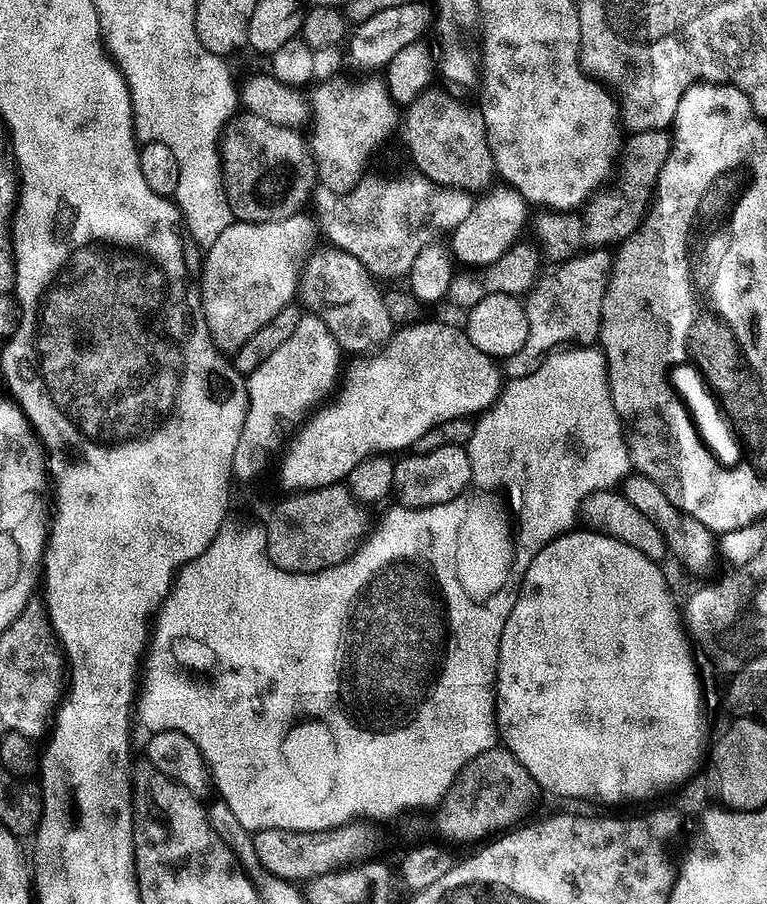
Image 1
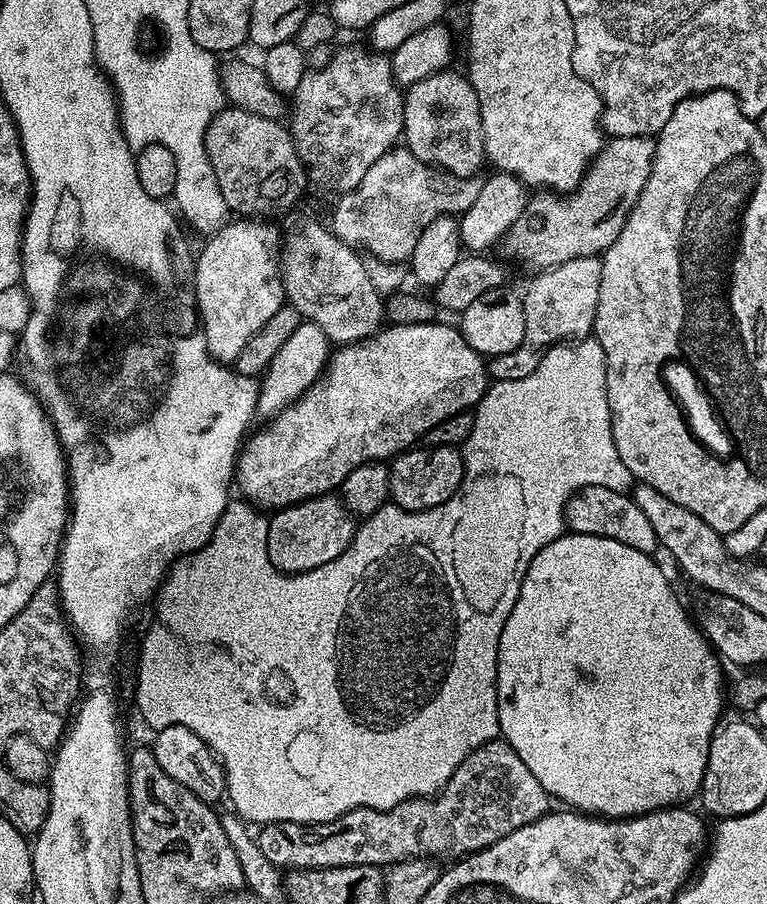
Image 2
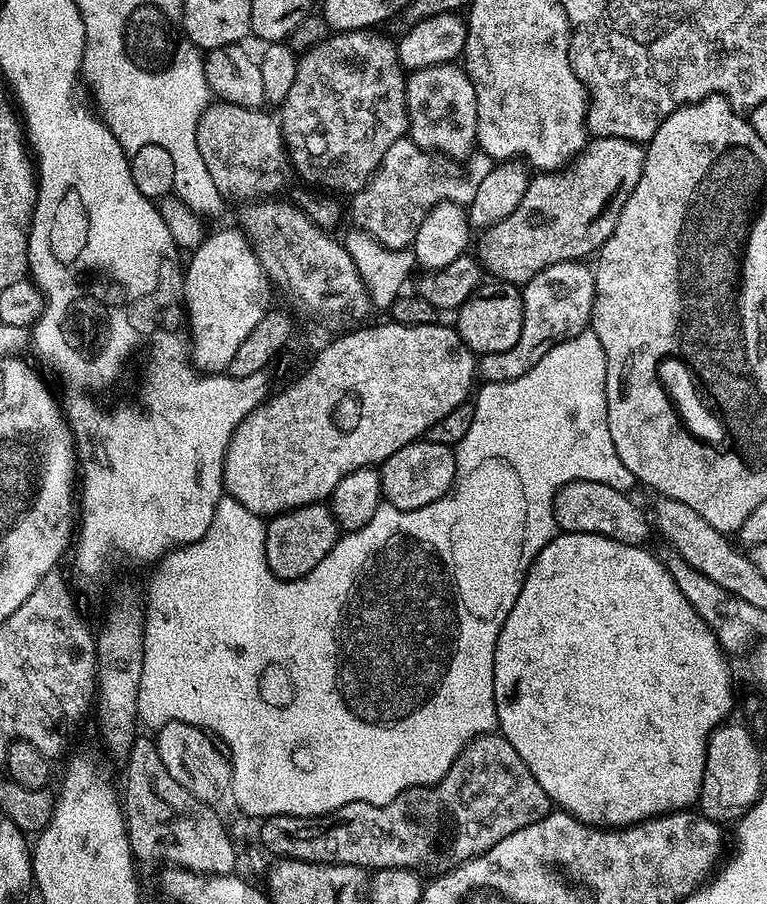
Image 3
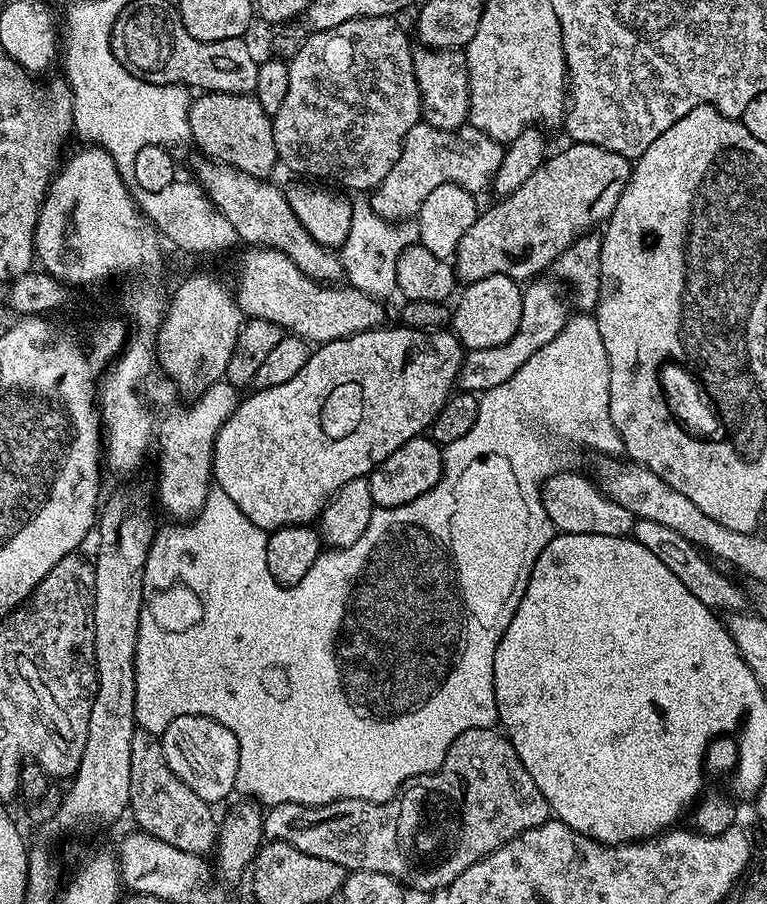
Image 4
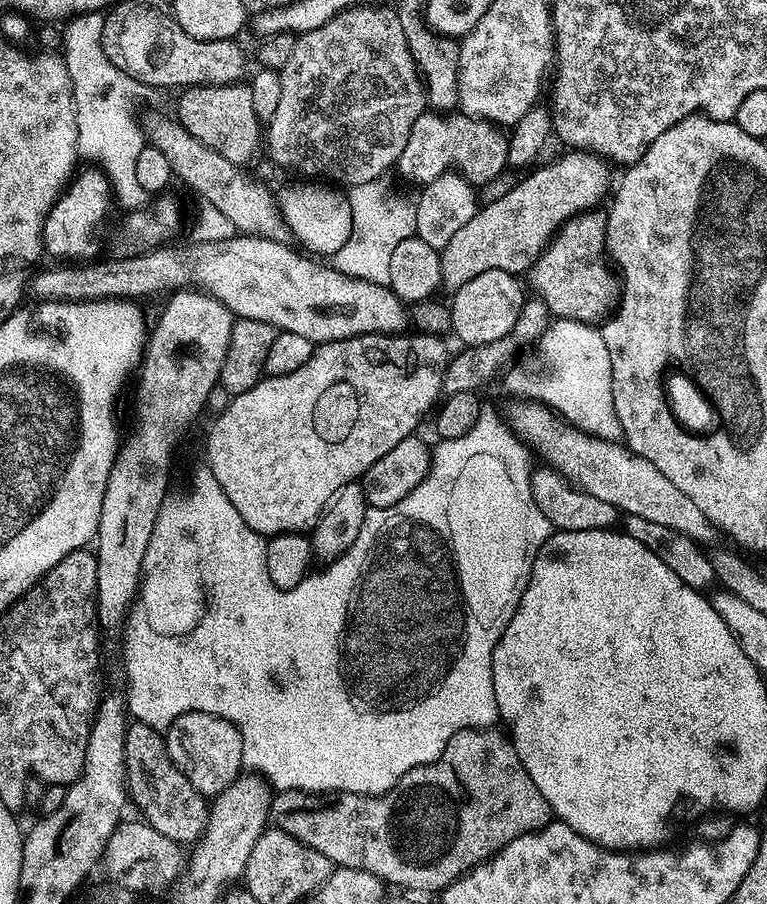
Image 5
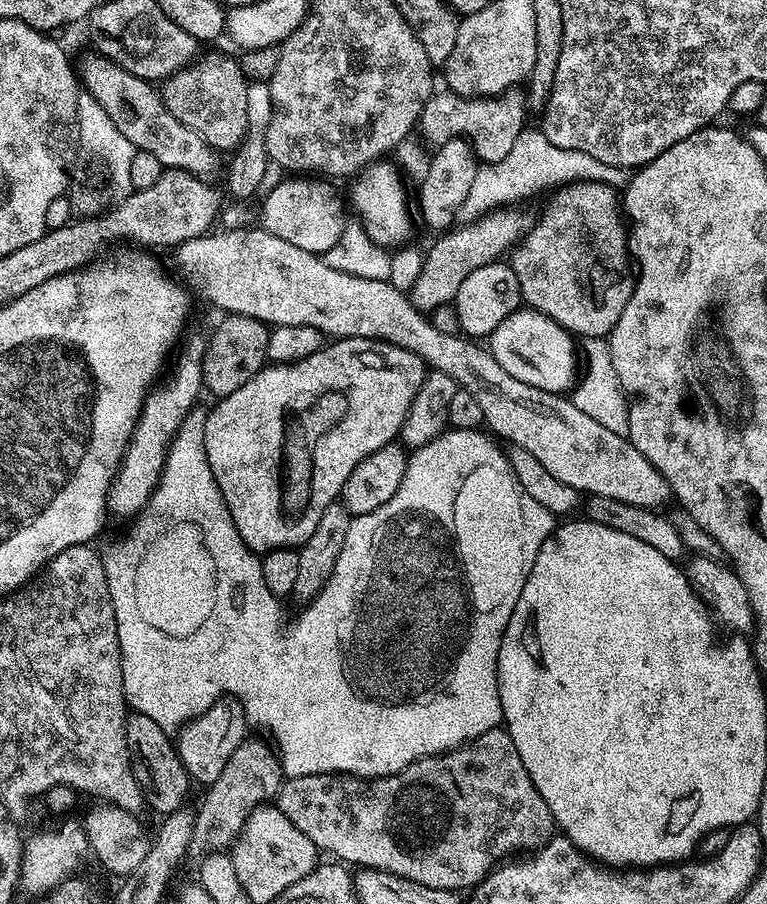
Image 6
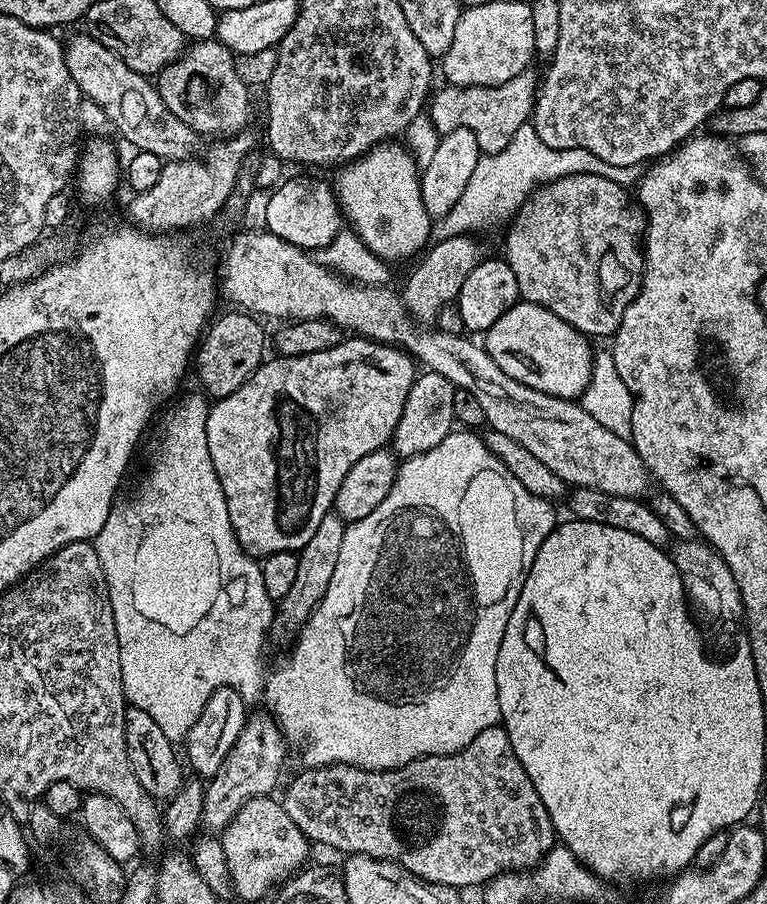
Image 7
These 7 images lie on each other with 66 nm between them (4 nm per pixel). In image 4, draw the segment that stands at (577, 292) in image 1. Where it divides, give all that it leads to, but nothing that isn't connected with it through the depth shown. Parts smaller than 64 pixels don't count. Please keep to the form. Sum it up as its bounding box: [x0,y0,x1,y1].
[456,280,568,394]

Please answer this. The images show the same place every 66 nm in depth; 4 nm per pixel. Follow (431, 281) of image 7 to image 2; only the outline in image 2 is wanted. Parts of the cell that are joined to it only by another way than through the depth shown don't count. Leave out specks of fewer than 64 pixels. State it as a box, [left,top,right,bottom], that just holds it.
[502,136,656,270]

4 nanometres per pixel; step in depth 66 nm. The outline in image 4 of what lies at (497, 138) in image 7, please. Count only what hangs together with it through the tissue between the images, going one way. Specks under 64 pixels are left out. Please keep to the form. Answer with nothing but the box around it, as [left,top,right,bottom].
[370,123,505,222]

